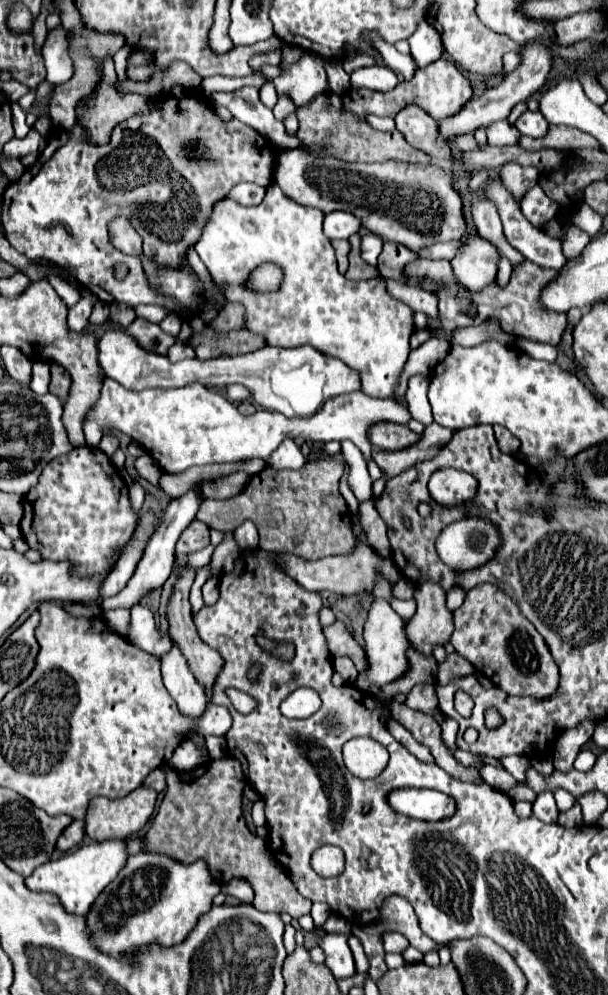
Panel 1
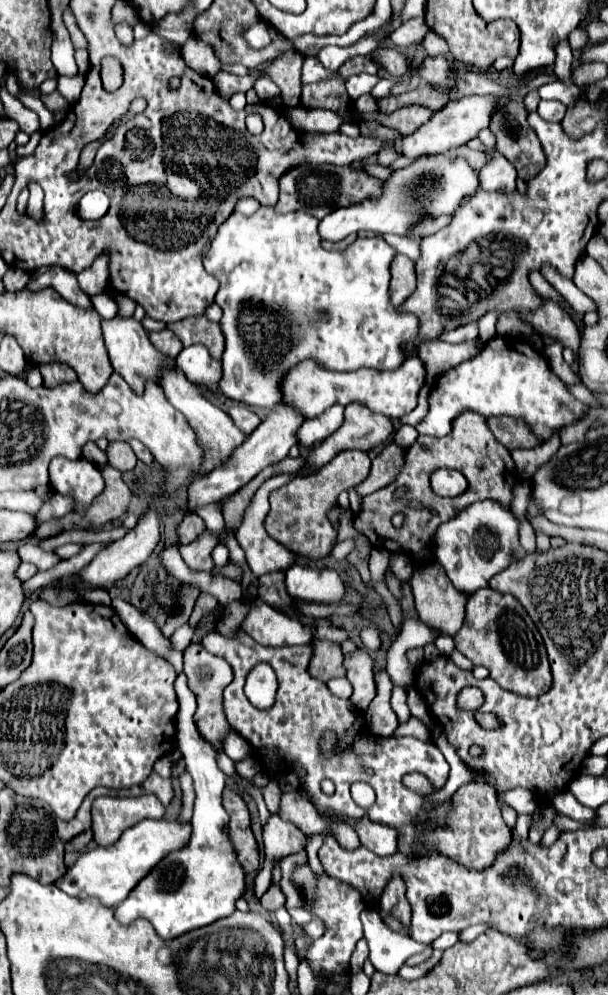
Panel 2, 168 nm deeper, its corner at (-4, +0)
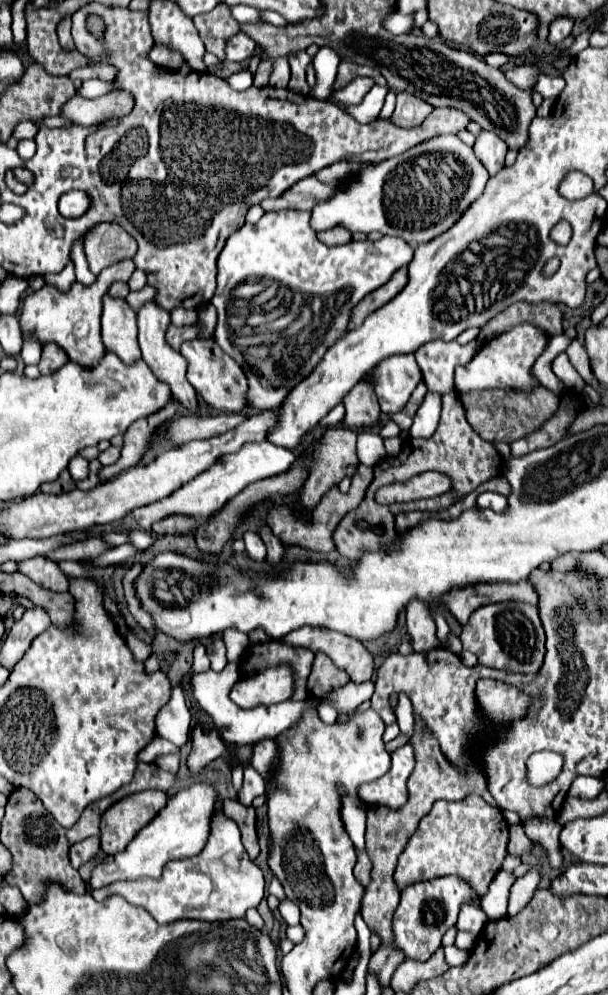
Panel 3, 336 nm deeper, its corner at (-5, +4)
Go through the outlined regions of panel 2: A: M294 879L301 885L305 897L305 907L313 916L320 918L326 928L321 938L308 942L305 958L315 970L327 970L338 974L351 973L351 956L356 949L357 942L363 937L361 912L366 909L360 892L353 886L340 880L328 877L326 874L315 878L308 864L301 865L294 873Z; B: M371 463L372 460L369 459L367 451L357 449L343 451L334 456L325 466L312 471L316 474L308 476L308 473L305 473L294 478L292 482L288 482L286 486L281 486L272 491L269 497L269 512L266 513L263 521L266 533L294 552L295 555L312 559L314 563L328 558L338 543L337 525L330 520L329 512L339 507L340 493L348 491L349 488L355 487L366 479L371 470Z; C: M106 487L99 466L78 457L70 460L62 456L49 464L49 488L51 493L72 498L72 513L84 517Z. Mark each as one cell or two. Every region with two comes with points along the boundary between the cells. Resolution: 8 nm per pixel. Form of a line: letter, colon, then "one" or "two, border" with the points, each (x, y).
A: one
B: one
C: one

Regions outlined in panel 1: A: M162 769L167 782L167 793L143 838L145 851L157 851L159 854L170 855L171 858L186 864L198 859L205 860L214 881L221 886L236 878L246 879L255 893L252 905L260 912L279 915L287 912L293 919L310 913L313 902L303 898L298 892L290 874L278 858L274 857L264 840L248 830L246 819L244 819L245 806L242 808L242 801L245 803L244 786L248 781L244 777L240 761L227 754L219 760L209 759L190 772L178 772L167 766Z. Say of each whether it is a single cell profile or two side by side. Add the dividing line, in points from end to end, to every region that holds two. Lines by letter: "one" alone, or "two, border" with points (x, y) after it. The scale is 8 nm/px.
A: one

